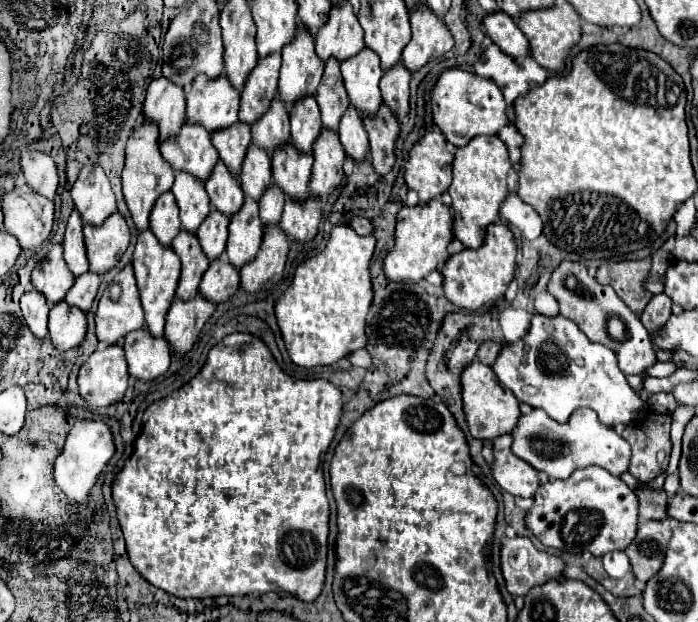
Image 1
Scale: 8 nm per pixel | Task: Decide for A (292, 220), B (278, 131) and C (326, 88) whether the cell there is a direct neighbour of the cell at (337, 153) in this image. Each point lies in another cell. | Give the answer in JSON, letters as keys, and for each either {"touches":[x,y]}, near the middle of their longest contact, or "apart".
{"A":{"touches":[316,196]},"B":"apart","C":{"touches":[329,128]}}

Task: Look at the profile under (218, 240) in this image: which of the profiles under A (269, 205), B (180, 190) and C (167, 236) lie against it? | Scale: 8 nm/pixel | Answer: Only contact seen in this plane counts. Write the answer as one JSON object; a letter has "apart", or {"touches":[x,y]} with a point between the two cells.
{"A":"apart","B":{"touches":[203,220]},"C":"apart"}

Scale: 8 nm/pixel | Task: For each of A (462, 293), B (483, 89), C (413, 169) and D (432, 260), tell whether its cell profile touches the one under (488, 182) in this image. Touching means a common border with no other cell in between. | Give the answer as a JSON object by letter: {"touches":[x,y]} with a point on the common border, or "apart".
{"A":{"touches":[483,236]},"B":{"touches":[473,138]},"C":{"touches":[451,172]},"D":{"touches":[453,221]}}

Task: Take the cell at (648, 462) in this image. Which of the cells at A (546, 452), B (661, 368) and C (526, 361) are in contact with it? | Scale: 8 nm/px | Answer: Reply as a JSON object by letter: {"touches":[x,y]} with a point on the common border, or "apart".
{"A":{"touches":[630,450]},"B":"apart","C":{"touches":[637,421]}}

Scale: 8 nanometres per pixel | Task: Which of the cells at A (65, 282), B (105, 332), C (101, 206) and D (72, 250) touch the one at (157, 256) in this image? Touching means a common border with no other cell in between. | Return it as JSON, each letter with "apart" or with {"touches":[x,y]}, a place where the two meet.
{"A":"apart","B":{"touches":[139,294]},"C":"apart","D":"apart"}

